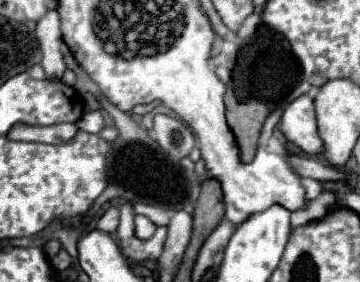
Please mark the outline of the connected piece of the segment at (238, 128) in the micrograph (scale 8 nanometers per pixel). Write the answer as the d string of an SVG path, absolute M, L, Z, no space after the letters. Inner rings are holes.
M227 90L227 94L225 94L227 124L235 136L243 162L251 162L255 156L259 132L267 118L265 106L267 106L267 102L259 102L259 100L249 100L245 104L239 104L233 90Z

